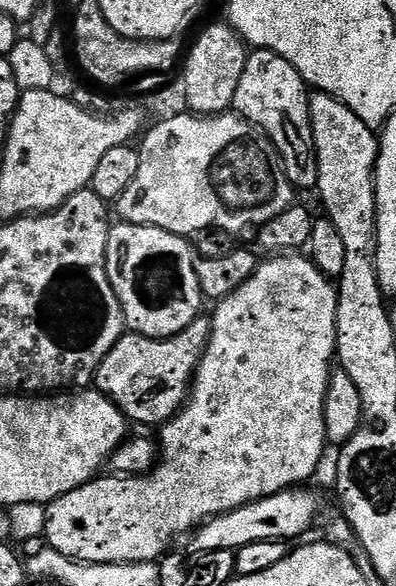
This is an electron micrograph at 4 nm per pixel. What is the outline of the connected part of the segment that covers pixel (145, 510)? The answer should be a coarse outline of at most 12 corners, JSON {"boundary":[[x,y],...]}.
{"boundary":[[262,260],[216,302],[142,477],[48,502],[72,561],[300,486],[327,450],[337,286]]}

